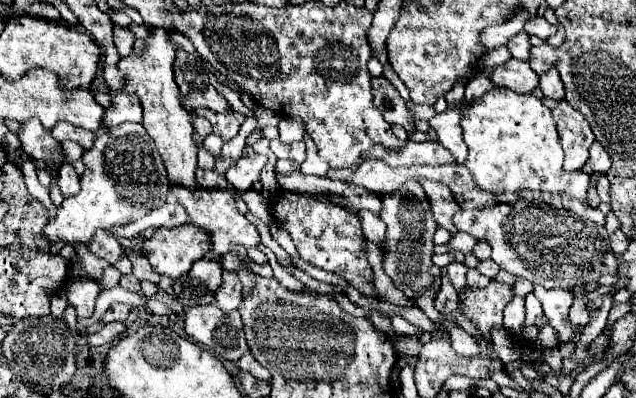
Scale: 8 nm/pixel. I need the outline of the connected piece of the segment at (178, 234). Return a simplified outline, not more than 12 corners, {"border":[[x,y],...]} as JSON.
{"border":[[195,225],[159,227],[141,255],[179,279],[209,249]]}

